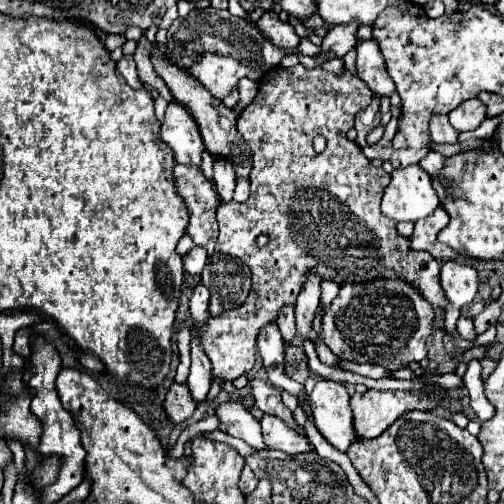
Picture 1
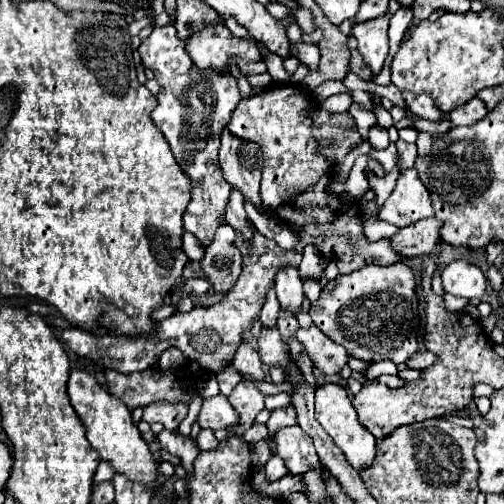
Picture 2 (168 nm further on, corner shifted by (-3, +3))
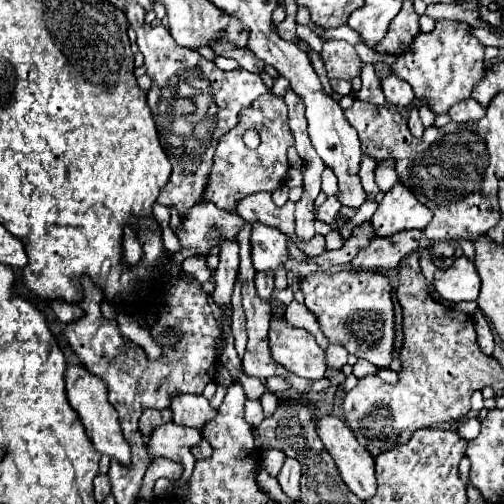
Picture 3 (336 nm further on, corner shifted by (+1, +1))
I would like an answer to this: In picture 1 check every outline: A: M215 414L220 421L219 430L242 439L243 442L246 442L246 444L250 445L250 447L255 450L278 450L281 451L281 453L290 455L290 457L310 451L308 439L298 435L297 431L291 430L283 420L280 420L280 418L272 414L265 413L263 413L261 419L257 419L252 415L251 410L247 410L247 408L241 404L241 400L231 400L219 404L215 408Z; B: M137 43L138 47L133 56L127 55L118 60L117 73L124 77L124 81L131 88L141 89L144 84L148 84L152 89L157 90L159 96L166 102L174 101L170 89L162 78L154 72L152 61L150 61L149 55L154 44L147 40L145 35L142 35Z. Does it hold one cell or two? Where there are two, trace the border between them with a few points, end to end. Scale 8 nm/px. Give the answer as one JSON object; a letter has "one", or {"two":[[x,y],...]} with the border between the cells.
{"A":{"two":[[260,419],[261,433],[267,448]]},"B":{"two":[[133,56],[132,59],[135,63],[137,77],[143,84]]}}

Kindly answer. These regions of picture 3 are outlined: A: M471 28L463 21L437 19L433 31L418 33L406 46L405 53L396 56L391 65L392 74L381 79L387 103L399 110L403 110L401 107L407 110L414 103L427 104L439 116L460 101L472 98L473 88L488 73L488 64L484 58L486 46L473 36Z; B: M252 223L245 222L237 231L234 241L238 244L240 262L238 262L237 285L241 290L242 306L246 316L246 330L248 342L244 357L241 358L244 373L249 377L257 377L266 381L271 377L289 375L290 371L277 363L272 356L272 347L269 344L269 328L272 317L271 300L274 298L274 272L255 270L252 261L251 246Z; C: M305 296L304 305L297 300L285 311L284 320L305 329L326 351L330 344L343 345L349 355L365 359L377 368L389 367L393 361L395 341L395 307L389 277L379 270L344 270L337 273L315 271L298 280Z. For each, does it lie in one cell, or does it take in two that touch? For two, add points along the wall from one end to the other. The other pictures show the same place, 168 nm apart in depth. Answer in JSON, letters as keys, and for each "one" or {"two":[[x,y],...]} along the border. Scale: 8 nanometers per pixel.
{"A":{"two":[[391,74],[399,76],[410,86],[417,102]]},"B":{"two":[[258,271],[253,279],[255,290],[262,300],[269,302]]},"C":{"two":[[305,305],[316,319],[320,331],[329,344]]}}

